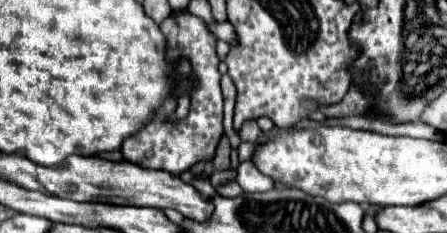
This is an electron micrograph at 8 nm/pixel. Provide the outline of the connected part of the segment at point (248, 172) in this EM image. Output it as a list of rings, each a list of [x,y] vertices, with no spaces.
[[[244,161],[238,165],[238,175],[236,175],[238,185],[248,193],[274,189],[274,181],[270,181],[270,177],[266,177],[266,175],[260,175],[260,171],[252,165],[254,165],[252,161]]]

